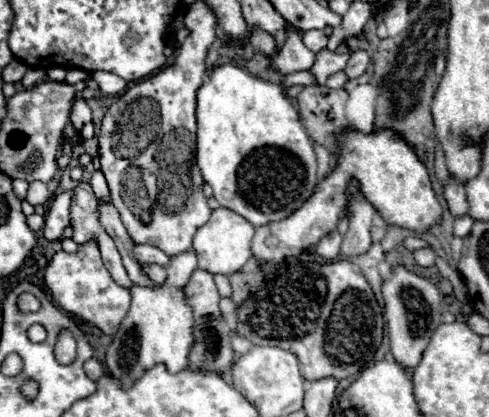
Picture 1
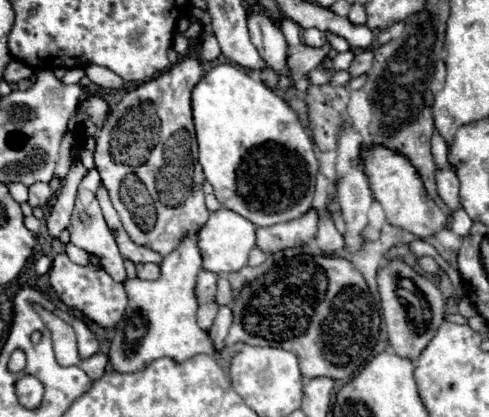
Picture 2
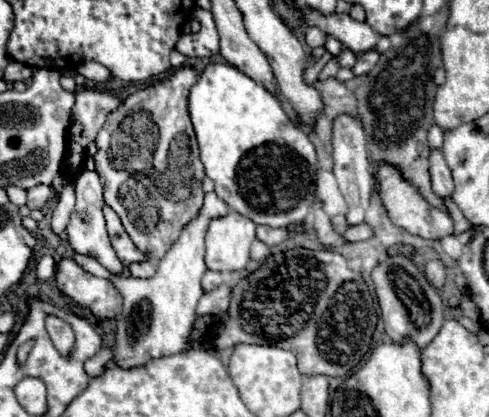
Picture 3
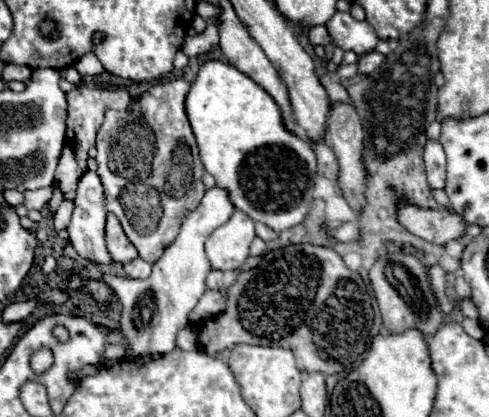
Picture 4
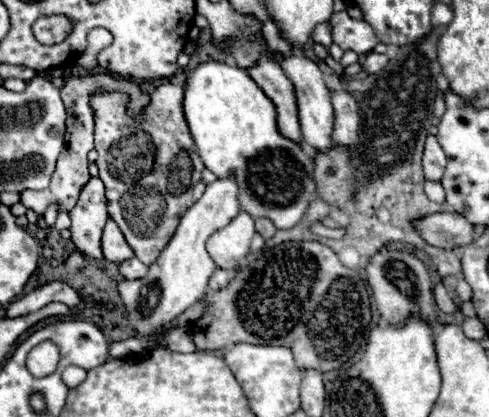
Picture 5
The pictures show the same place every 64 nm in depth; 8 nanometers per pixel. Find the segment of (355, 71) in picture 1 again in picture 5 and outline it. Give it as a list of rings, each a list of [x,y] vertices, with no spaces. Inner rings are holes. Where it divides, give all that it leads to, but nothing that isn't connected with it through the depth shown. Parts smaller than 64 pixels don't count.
[[[370,52],[368,54],[368,58],[366,58],[366,62],[362,64],[362,68],[366,70],[366,72],[370,72],[370,74],[376,74],[376,72],[380,72],[382,68],[384,68],[384,64],[388,64],[388,56],[386,54],[376,54],[376,52]]]

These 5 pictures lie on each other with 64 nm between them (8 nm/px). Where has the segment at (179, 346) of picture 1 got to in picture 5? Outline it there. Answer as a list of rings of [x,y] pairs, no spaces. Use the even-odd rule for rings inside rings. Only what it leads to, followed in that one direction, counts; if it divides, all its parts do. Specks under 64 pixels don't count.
[[[230,174],[226,178],[218,178],[216,182],[206,186],[202,198],[188,208],[188,212],[180,218],[178,230],[172,240],[160,252],[158,260],[150,266],[148,274],[140,280],[122,280],[118,284],[120,296],[128,310],[130,326],[138,332],[138,336],[154,336],[156,328],[164,322],[174,320],[188,306],[198,302],[208,290],[208,278],[218,268],[214,260],[206,252],[206,240],[224,228],[234,216],[242,212],[238,200],[238,184]]]

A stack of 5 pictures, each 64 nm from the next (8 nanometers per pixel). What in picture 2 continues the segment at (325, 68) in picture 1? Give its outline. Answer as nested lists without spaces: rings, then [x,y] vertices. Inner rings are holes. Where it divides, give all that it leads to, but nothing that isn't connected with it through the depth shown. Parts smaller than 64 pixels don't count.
[[[348,50],[348,52],[336,54],[336,58],[332,58],[332,60],[324,58],[324,62],[322,62],[320,66],[324,66],[324,68],[334,68],[334,70],[348,70],[350,64],[352,64],[352,60],[354,60],[354,52]]]

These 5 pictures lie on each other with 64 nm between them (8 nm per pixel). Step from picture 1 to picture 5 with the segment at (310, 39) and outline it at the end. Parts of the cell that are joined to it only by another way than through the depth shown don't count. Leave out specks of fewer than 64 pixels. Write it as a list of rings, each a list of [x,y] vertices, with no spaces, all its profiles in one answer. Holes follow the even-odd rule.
[[[330,22],[318,24],[318,26],[314,28],[314,32],[312,32],[312,40],[314,40],[314,42],[318,42],[318,44],[322,44],[322,46],[326,46],[326,48],[330,48],[330,44],[332,44],[330,32],[332,32]]]

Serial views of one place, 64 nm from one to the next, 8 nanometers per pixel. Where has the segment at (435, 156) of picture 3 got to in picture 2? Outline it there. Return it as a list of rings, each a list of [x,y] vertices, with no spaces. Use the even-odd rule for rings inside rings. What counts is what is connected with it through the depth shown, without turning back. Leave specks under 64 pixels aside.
[[[446,166],[442,170],[436,170],[436,190],[438,190],[438,196],[446,202],[446,206],[450,210],[460,208],[458,188],[460,188],[460,182],[456,178],[456,172],[450,166]]]

